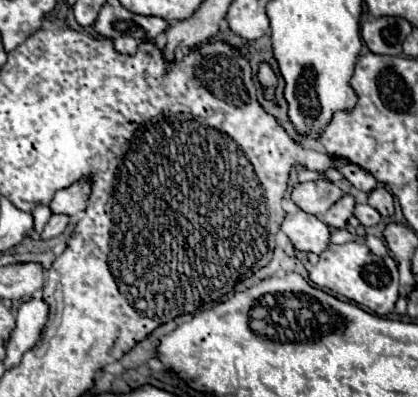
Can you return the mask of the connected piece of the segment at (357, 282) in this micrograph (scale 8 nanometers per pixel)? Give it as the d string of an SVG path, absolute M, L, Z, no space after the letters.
M351 241L345 245L331 245L327 251L319 255L317 265L311 269L309 279L323 289L339 293L349 301L355 301L377 315L393 313L395 301L399 297L399 273L397 265L391 257L377 257L369 251L365 243Z

